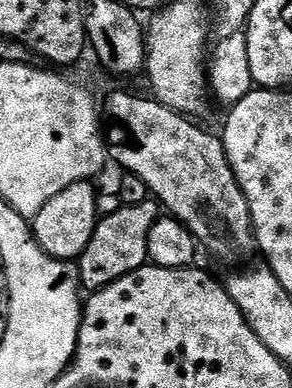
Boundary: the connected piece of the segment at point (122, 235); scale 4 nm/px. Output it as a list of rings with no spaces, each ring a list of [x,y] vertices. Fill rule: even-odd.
[[[154,201],[122,206],[116,213],[101,216],[92,233],[92,241],[88,241],[88,249],[84,249],[84,253],[76,260],[82,278],[81,286],[90,293],[100,291],[147,266],[150,257],[148,233],[152,233],[152,225],[156,225],[159,218],[160,207]]]

